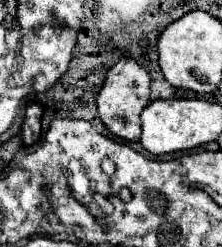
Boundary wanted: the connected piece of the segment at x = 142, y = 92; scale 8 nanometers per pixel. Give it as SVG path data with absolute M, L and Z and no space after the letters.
M121 59L117 65L113 65L105 77L105 83L97 97L97 111L105 127L127 141L139 141L141 135L141 111L151 103L149 99L149 85L151 75L147 69L137 65L133 59Z

